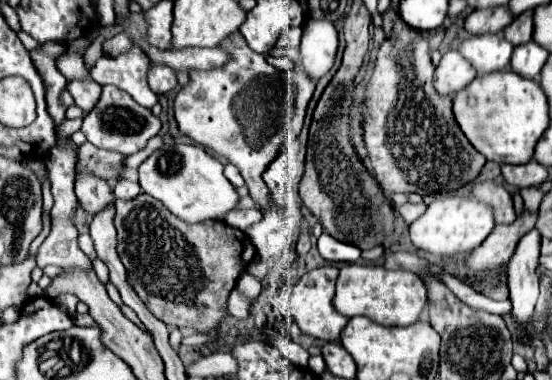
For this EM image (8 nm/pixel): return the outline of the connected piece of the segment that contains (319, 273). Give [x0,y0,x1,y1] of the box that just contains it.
[291,266,349,342]

